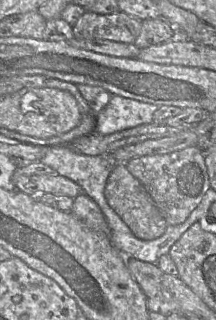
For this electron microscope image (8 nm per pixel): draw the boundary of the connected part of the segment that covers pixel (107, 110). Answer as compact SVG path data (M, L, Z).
M113 95L108 104L96 115L93 133L109 135L115 132L150 124L158 106Z

